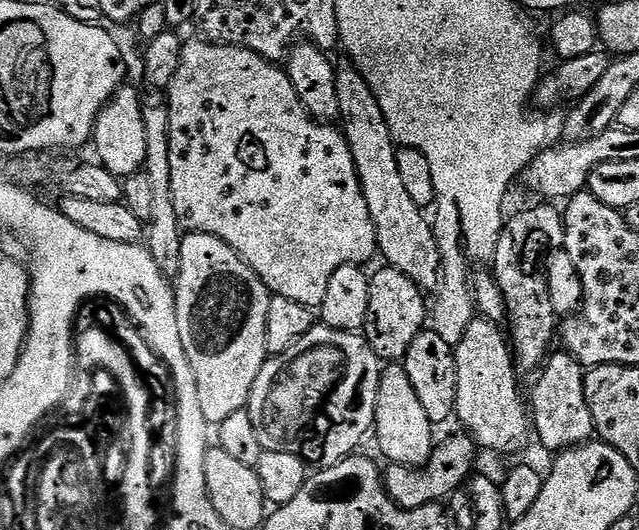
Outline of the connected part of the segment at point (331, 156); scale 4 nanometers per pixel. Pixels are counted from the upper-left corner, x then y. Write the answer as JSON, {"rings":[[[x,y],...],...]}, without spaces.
{"rings":[[[206,39],[198,40],[184,40],[181,67],[177,67],[177,75],[173,75],[171,88],[165,93],[165,104],[171,110],[169,171],[173,175],[173,207],[177,207],[179,224],[187,233],[208,233],[221,238],[226,245],[233,247],[233,251],[237,251],[237,255],[242,257],[247,266],[263,280],[265,287],[274,296],[293,299],[293,303],[302,305],[322,306],[325,291],[329,291],[329,279],[333,279],[333,271],[337,271],[337,267],[346,265],[366,266],[366,261],[371,256],[376,256],[379,247],[373,219],[369,215],[369,203],[365,203],[365,195],[361,191],[349,143],[334,124],[316,121],[307,112],[301,99],[297,97],[297,91],[293,91],[293,83],[286,68],[240,45],[221,45]]]}

